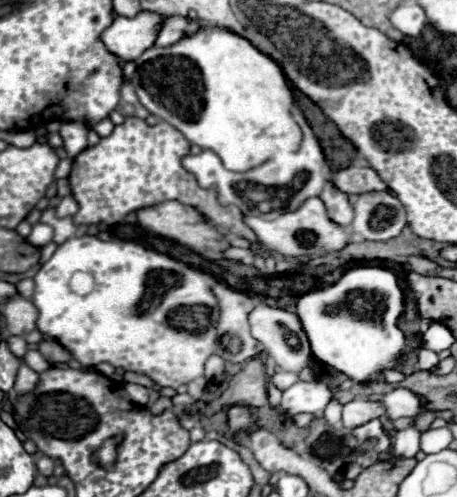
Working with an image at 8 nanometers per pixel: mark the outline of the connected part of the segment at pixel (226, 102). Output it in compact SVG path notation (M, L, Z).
M200 28L198 32L180 38L180 42L172 46L148 48L136 60L132 84L140 104L150 114L172 124L190 144L216 152L224 166L232 172L246 172L266 162L280 150L296 150L300 146L302 130L290 114L294 100L284 72L276 62L272 62L272 58L256 50L246 38L226 28Z

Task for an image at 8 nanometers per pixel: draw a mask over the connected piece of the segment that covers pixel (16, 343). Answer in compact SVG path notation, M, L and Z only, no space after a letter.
M10 336L8 338L8 348L10 348L10 352L14 354L14 356L18 356L18 358L22 358L24 354L26 354L26 340L22 338L22 336Z

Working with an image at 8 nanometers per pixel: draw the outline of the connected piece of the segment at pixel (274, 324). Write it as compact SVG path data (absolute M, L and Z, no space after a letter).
M256 304L254 310L248 314L250 320L250 332L252 336L262 342L266 354L286 372L300 372L304 366L312 362L310 354L310 344L306 338L306 332L300 324L300 318L288 310L280 308L270 308L268 304Z

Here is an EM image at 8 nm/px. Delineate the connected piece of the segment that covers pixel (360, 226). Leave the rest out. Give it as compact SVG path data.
M392 192L360 194L354 202L350 232L362 240L390 240L406 226L406 212Z

